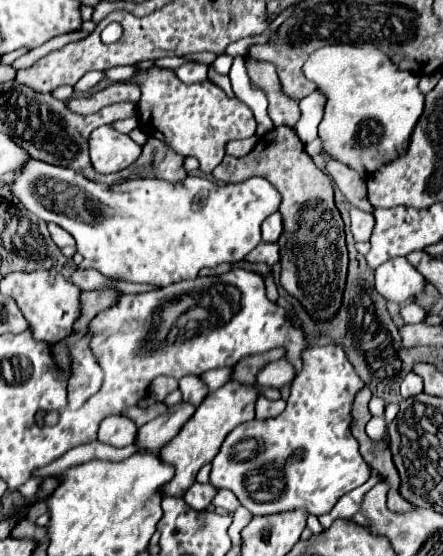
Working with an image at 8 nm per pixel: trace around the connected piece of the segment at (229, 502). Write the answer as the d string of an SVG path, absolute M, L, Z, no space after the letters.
M219 489L219 493L217 493L215 499L213 499L213 505L215 505L215 507L223 507L223 509L227 509L229 513L233 513L237 507L241 507L241 503L237 503L237 497L235 497L233 491L229 491L229 489Z

